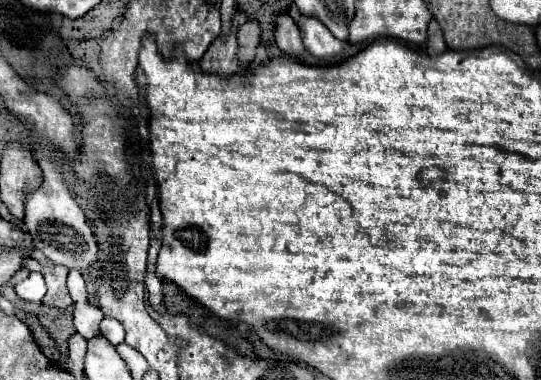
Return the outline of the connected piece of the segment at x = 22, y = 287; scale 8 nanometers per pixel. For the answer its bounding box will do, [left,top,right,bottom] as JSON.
[17,272,47,300]

